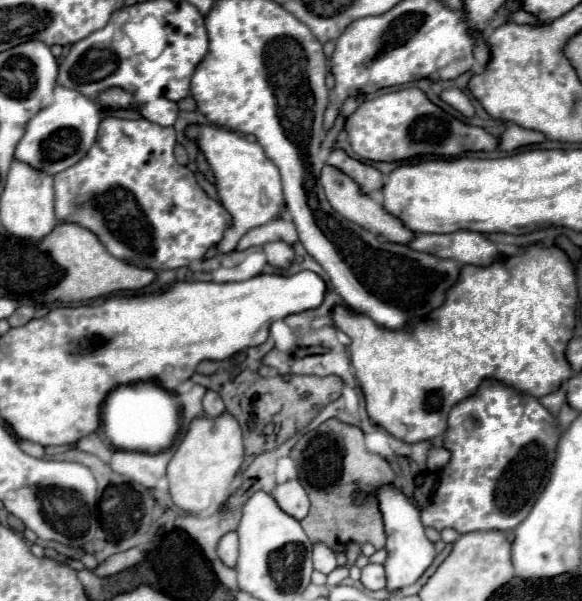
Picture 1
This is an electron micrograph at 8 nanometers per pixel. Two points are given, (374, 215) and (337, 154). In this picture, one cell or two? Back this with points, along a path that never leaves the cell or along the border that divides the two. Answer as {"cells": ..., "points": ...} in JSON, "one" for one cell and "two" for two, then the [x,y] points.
{"cells":"two","points":[[326,165],[334,166],[347,174],[347,176],[350,176],[359,184],[363,192],[379,193]]}

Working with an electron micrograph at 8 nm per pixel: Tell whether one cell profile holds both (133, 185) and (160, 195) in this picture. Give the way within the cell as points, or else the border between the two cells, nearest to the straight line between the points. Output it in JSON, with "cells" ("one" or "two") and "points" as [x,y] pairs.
{"cells":"one","points":[[144,199]]}

